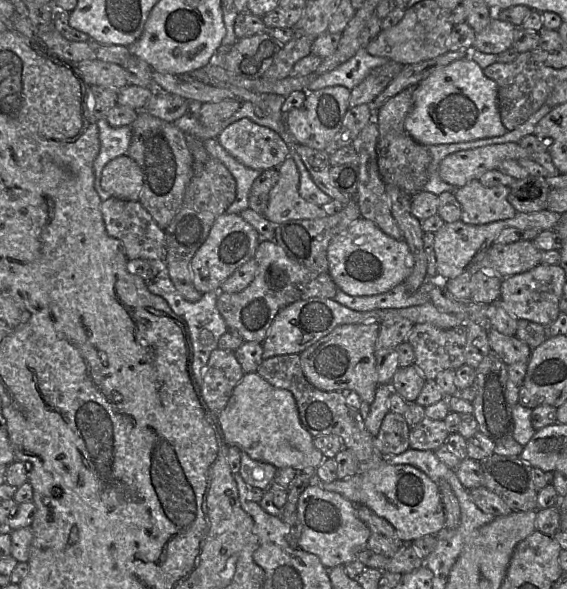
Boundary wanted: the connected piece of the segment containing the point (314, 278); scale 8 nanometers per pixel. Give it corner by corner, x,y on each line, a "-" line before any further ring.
274,240
260,242
253,258
257,262
253,281
240,292
219,292
216,303
227,327
236,330
245,342
262,343
275,316
285,306
313,297
333,299
338,291
328,272
314,271
292,260

